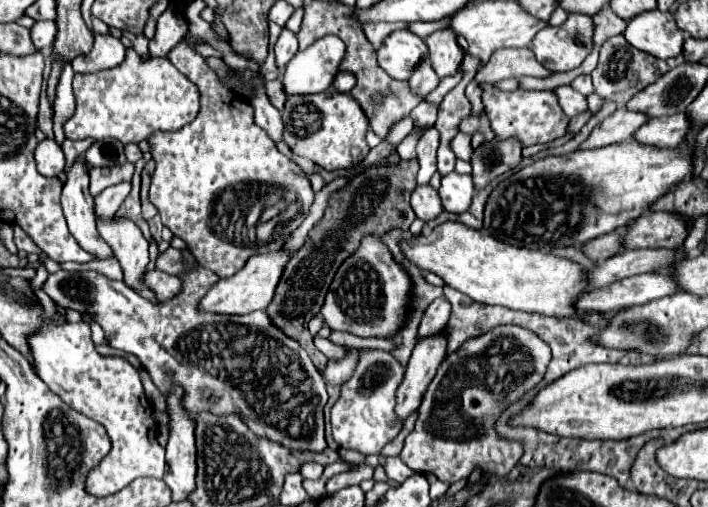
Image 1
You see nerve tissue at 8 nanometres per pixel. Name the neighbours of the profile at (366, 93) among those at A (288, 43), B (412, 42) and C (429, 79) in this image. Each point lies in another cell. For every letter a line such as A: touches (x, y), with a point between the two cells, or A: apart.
A: touches (298, 42)
B: touches (385, 71)
C: touches (413, 91)

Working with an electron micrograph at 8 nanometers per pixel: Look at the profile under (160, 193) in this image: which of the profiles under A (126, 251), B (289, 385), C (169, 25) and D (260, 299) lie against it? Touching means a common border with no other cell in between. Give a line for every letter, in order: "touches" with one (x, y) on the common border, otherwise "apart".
A: apart
B: touches (202, 266)
C: touches (175, 44)
D: touches (248, 260)

